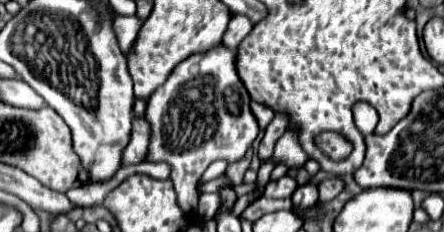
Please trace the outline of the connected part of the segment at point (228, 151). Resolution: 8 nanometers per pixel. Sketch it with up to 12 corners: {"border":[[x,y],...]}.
{"border":[[237,52],[179,62],[147,100],[147,160],[167,162],[179,206],[259,134]]}

